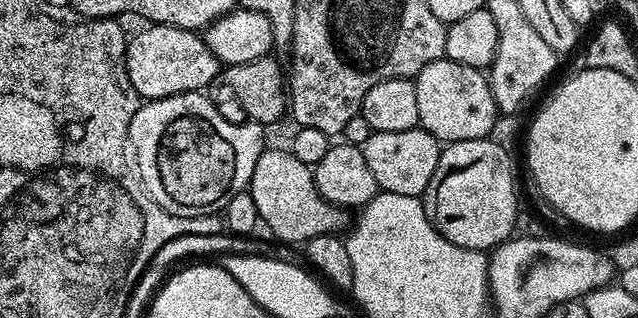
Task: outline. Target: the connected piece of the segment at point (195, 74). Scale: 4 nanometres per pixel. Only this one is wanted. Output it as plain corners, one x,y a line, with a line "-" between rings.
165,23
144,25
144,28
136,36
127,40
124,49
124,71
128,74
128,83
141,100
165,99
171,95
181,95
183,91
203,92
212,82
217,82
222,71
222,64
210,53
210,49
204,43
203,38
195,31
178,29

